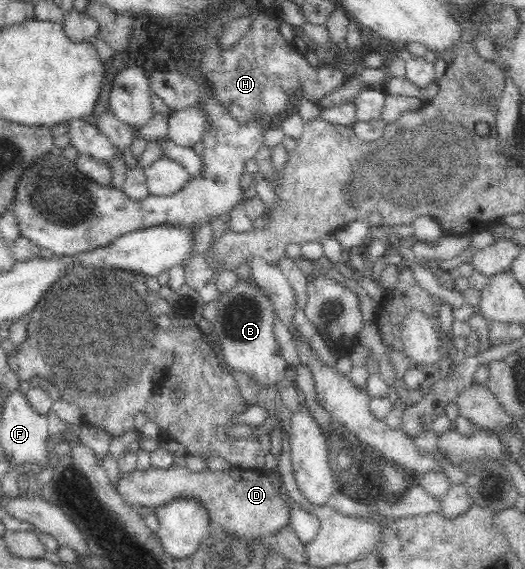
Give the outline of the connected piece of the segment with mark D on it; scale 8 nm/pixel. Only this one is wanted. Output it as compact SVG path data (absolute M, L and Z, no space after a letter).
M173 466L168 469L154 469L151 467L145 472L135 470L130 475L122 475L118 491L121 496L135 507L151 506L160 507L175 499L193 499L205 507L210 522L219 524L225 532L239 538L253 540L270 540L277 531L289 526L292 516L292 504L294 501L285 487L278 481L271 479L271 474L266 470L245 469L244 467L232 466L223 472L211 472L208 468L202 472L192 472L186 466Z

